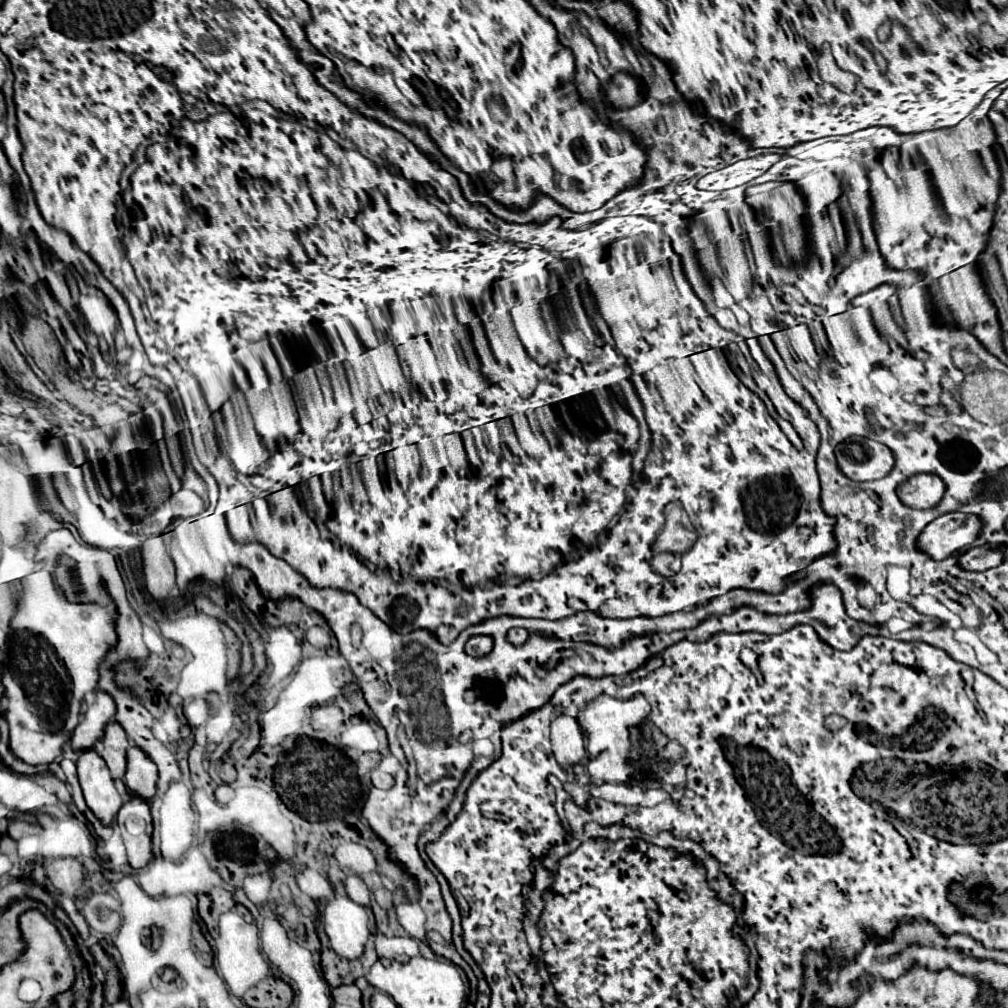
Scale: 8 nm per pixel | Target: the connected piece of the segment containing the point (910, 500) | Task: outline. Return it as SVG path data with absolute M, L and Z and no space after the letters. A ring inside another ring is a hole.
M918 473L898 487L898 497L902 497L902 503L914 509L936 507L938 501L944 497L944 493L946 483L932 473Z

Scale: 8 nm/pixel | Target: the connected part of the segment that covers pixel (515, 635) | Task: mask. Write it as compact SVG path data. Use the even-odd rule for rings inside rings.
M516 627L516 629L508 631L508 641L514 643L514 645L524 645L528 637L530 637L530 633L526 629L522 629L522 627Z

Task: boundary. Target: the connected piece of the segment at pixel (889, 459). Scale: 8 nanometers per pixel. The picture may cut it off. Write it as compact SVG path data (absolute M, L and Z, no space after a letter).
M858 435L848 437L836 447L836 459L842 473L852 481L882 479L894 469L896 463L890 447Z

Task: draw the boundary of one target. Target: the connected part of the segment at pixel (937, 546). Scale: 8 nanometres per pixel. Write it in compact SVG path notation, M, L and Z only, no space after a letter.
M944 513L926 525L922 537L918 537L918 547L934 559L946 559L962 547L976 541L982 531L982 521L968 513Z

